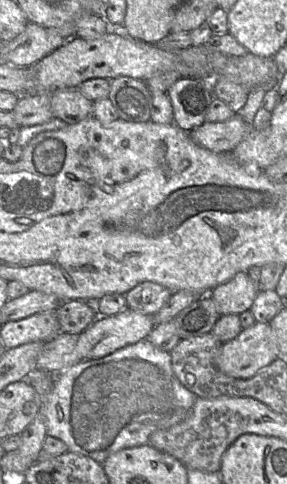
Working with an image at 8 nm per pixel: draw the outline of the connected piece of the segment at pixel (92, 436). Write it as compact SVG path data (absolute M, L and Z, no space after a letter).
M143 339L103 358L82 360L56 374L52 392L47 397L47 435L62 440L69 451L103 464L111 454L148 444L154 431L182 421L196 399L197 396L175 376L170 352L160 350Z

